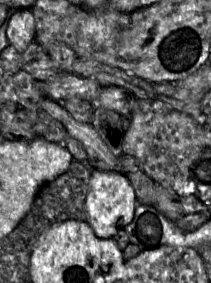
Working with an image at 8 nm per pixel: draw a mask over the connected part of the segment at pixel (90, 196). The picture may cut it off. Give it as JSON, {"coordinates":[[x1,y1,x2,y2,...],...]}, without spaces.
{"coordinates":[[92,169,86,197,87,223,98,238,114,238,132,222,137,204,134,188,125,174]]}

